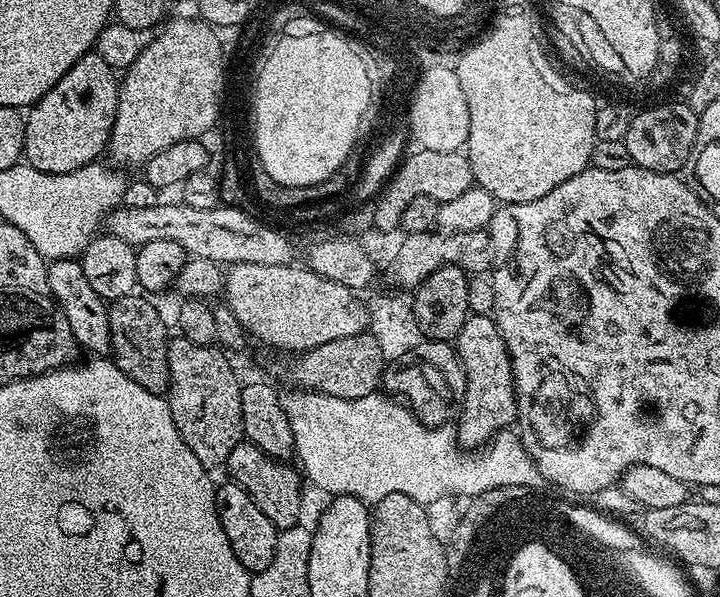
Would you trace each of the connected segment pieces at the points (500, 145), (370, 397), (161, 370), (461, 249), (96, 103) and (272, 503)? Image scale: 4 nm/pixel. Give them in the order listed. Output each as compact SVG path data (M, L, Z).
M518 2L500 15L500 24L493 30L489 40L462 58L464 64L465 87L468 91L470 130L466 155L472 167L472 179L482 190L486 190L501 205L534 202L554 186L562 186L566 178L574 178L589 167L592 151L596 145L596 131L592 125L594 96L556 96L553 88L542 86L540 76L532 68L530 45L534 21L532 16Z
M311 390L295 391L285 391L282 396L286 418L290 418L290 430L294 430L294 456L304 463L303 475L312 479L314 487L328 492L329 497L353 496L375 502L386 498L386 494L429 496L435 491L447 493L458 484L458 464L474 464L466 459L465 449L451 427L424 425L412 408L383 391L377 390L366 394L366 398L353 400Z
M144 294L123 296L108 304L110 318L110 338L112 339L111 359L126 374L126 378L134 378L142 390L150 390L150 394L164 396L172 387L170 362L168 361L168 341L170 333L160 317L160 312Z
M487 229L458 232L431 230L424 233L407 233L403 238L405 240L397 248L392 260L392 276L402 285L399 287L415 288L442 265L456 264L473 275L481 275L491 269L495 248Z
M94 50L87 52L42 98L37 104L27 109L24 122L24 154L23 159L46 174L66 174L78 170L82 166L99 161L108 147L108 136L114 126L116 107L120 101L118 76L115 76L113 65L105 57L99 56Z
M242 442L234 446L234 450L230 450L230 458L226 465L226 471L232 475L229 477L246 489L250 498L258 502L258 510L262 510L262 514L266 514L266 518L270 518L270 522L274 522L278 530L295 528L301 523L300 507L304 504L304 492L300 489L302 476L290 465L291 463L267 456L262 450L258 450L258 446L247 442Z

